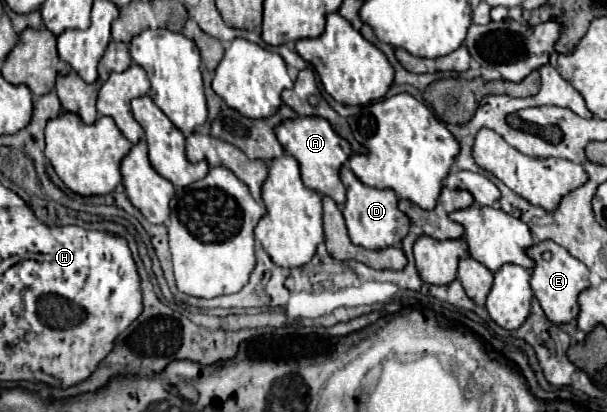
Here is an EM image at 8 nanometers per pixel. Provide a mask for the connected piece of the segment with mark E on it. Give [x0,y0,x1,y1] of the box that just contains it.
[528,242,590,324]

